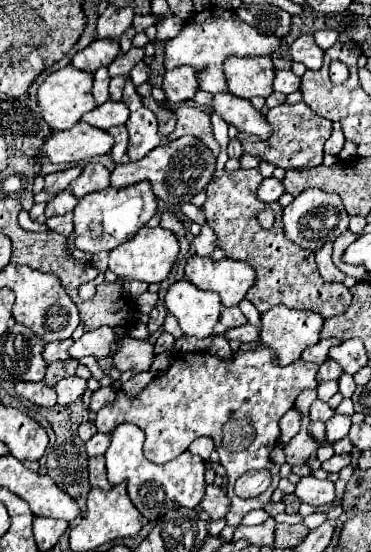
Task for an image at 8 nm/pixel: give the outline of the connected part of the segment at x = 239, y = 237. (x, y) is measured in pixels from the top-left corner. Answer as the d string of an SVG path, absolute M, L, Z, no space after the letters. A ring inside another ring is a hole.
M236 170L236 172L222 172L212 184L206 188L206 202L202 206L206 224L216 234L216 246L224 250L226 258L248 262L256 272L256 284L248 290L246 300L250 300L258 312L266 312L276 304L284 304L294 310L312 310L322 318L336 316L346 312L352 294L342 282L324 282L312 250L302 250L298 244L292 244L282 232L282 206L272 202L270 208L276 212L276 222L270 230L260 228L256 214L266 206L262 200L256 198L256 188L262 184L260 170Z

